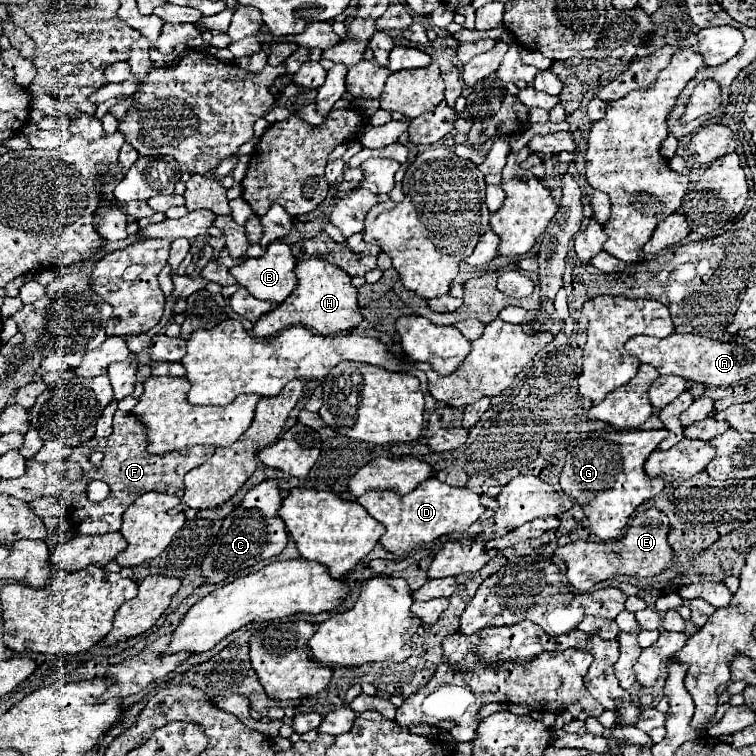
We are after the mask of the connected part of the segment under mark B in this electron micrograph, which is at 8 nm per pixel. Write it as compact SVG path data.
M275 240L269 244L269 248L265 250L263 256L259 258L249 258L239 266L233 266L229 272L237 278L237 282L241 286L245 286L255 298L261 300L271 300L275 304L281 304L295 288L297 288L297 276L295 276L295 264L297 260L293 258L289 246L281 240Z

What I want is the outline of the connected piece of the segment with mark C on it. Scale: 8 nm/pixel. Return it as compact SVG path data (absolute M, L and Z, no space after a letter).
M265 480L245 494L241 506L237 506L223 520L223 526L217 534L217 542L211 546L209 554L205 556L205 560L201 564L203 576L207 578L207 582L221 584L235 572L251 568L251 566L283 552L283 548L287 546L287 540L289 540L289 532L287 532L285 522L277 514L281 502L283 502L283 496L281 496L281 488L279 488L277 480Z

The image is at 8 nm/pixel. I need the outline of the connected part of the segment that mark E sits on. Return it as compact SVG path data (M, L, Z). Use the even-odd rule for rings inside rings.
M645 510L633 516L625 536L621 536L615 542L587 542L577 540L563 548L557 548L555 554L565 562L567 566L567 580L569 584L579 590L587 592L595 584L615 578L619 574L631 574L631 576L655 576L661 570L665 570L673 558L673 550L667 544L667 532L669 532L669 520L667 516L657 510Z

